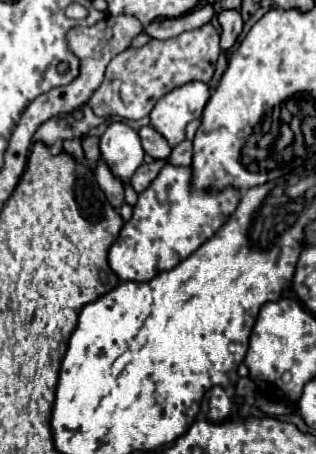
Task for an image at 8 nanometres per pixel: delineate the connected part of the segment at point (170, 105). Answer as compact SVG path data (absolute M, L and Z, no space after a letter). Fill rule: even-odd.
M201 81L185 83L155 103L153 111L149 113L149 125L161 133L171 147L175 147L185 139L187 123L201 117L209 95L209 85Z

